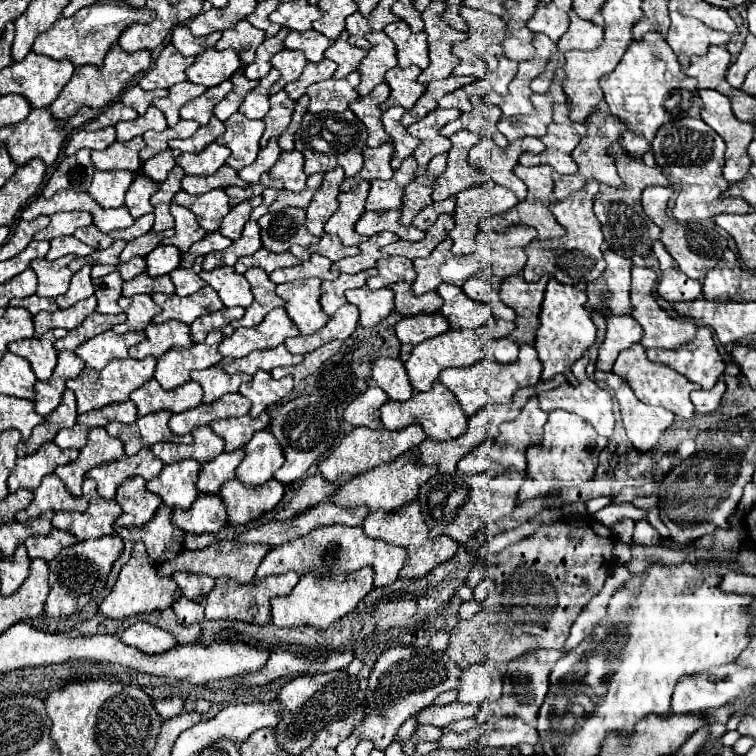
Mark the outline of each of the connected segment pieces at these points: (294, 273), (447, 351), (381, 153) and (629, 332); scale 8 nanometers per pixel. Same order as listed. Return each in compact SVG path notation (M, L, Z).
M312 254L310 260L298 264L298 266L292 266L292 268L282 268L282 270L274 270L270 274L270 280L274 284L282 284L282 282L292 282L292 280L298 280L298 278L320 278L320 280L336 280L340 276L340 272L334 272L330 270L332 262L320 254Z
M492 320L484 326L478 326L474 330L448 330L440 336L434 336L418 346L414 346L410 358L404 362L406 366L406 374L408 374L408 380L412 384L414 390L430 390L432 384L436 382L438 374L444 370L444 368L450 368L450 366L472 366L476 360L480 358L490 358L492 356L492 342L502 338L502 336L508 336L510 332L514 330L514 322L506 322L506 320Z
M386 142L378 148L366 146L362 154L364 154L364 168L356 176L344 178L344 182L340 184L342 192L348 192L350 188L360 184L362 180L374 180L374 178L390 180L390 176L394 172L390 166L390 158L392 158L392 144L390 142Z
M608 314L606 316L606 338L598 348L598 362L596 368L610 372L614 360L624 348L638 342L642 338L640 324L630 314Z

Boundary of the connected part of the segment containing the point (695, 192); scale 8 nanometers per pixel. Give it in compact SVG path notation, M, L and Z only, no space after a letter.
M686 116L664 124L656 132L656 138L652 140L652 148L654 148L656 164L662 168L666 178L678 182L680 186L676 204L672 208L672 216L678 222L690 222L692 218L710 218L724 212L730 214L752 212L750 204L746 204L746 200L742 198L728 198L728 200L720 198L720 194L728 188L728 182L722 176L726 146L722 144L722 138L710 126L706 126L704 120Z

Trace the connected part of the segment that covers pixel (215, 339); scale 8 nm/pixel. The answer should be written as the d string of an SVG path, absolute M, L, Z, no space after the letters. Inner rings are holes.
M212 330L200 344L192 344L190 348L170 348L162 356L158 356L154 378L162 388L168 390L184 384L186 380L190 380L192 370L204 370L222 360L222 354L218 352L222 338L222 332Z

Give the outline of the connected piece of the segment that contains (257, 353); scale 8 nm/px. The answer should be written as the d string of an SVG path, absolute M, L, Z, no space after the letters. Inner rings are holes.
M278 344L276 348L270 350L254 350L246 358L238 358L232 362L236 372L246 372L246 374L256 374L258 370L270 372L276 366L290 366L288 362L300 362L304 356L300 354L290 354L284 344Z

